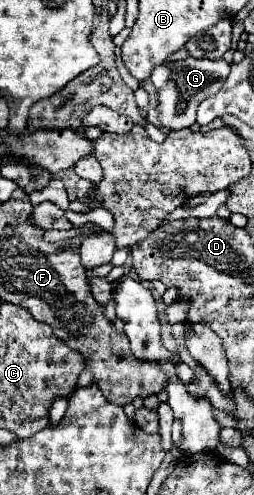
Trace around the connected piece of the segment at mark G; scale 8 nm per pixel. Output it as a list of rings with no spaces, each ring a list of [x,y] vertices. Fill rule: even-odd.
[[[186,56],[184,60],[174,60],[170,64],[172,72],[170,78],[166,82],[166,86],[162,86],[156,94],[156,108],[158,108],[158,120],[160,126],[166,130],[180,130],[184,126],[192,126],[196,122],[196,110],[200,106],[202,100],[206,100],[208,96],[214,96],[222,84],[228,78],[230,72],[230,64],[220,60],[208,60],[208,58],[192,58]]]

